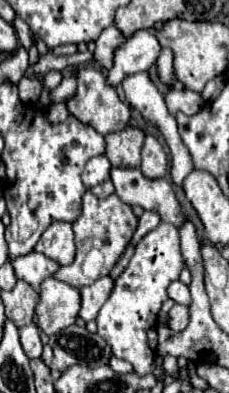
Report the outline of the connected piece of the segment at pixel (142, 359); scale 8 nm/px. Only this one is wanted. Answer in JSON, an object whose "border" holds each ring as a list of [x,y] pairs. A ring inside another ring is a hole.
{"border":[[[161,220],[155,230],[139,240],[129,266],[115,280],[107,302],[99,310],[97,334],[107,340],[113,356],[131,362],[133,372],[139,376],[147,376],[153,370],[153,360],[157,356],[157,314],[167,300],[167,286],[179,278],[183,266],[179,232],[173,224]]]}

